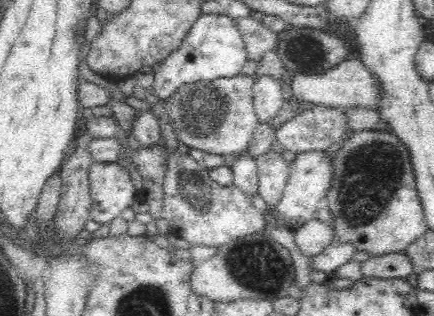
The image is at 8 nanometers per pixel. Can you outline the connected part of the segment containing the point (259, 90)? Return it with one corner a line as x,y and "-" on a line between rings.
258,75
253,84
253,106
259,121
271,121
285,102
281,83
269,75

